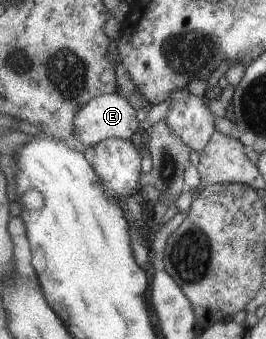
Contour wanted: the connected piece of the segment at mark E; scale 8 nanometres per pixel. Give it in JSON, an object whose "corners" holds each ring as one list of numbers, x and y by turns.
{"corners":[[106,93,89,100,75,116,75,144,94,148,106,139,134,139,139,136,141,121,136,115,136,108,120,93]]}

